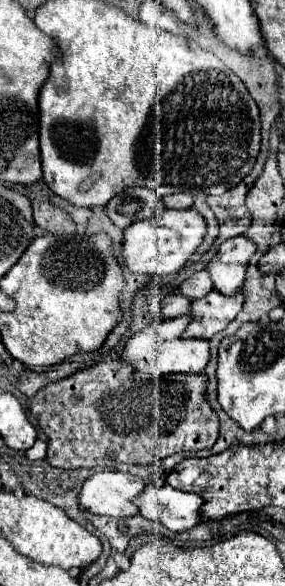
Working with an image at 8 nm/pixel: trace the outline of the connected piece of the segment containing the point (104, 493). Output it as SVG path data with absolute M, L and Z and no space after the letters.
M100 471L86 479L78 493L78 505L82 511L94 515L108 515L114 519L132 517L138 513L132 499L142 493L144 481L132 473Z

